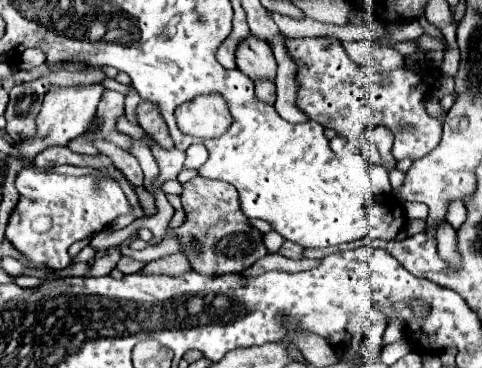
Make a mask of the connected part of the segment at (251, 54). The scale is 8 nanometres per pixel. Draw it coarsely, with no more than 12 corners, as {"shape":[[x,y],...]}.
{"shape":[[256,36],[236,52],[236,66],[254,82],[276,80],[272,48]]}

